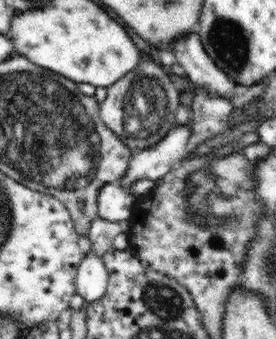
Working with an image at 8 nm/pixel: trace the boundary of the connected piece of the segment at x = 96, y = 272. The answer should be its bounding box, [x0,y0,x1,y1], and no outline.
[76,251,108,304]

